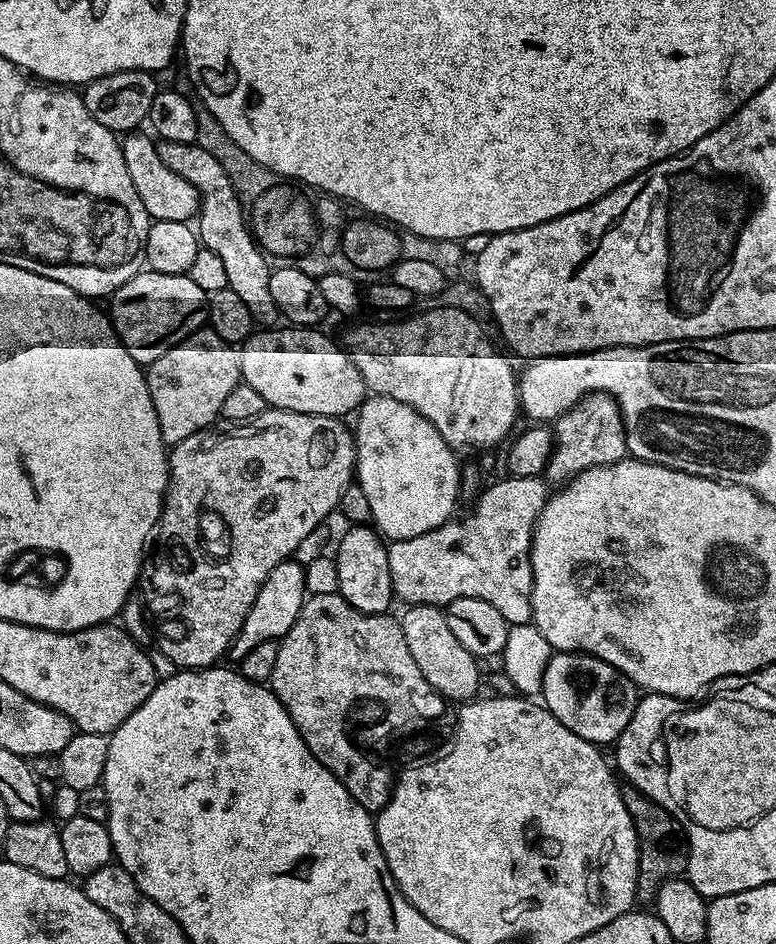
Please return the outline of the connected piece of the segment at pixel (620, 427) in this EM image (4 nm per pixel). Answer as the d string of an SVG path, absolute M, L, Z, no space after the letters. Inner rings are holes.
M590 392L576 407L571 408L555 421L555 448L548 462L546 476L563 485L580 472L600 468L604 464L616 464L629 455L624 419L613 396L605 392Z

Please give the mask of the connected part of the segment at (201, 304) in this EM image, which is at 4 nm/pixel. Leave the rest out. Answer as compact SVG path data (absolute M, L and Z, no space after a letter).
M141 270L111 293L112 327L124 349L136 363L147 366L154 363L166 350L178 346L186 337L199 332L208 319L209 293L204 292L187 274L175 276L151 270Z

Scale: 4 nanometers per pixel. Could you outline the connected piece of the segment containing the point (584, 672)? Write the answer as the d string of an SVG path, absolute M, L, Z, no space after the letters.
M556 652L549 658L549 665L546 666L544 686L542 691L542 703L549 712L562 722L574 734L578 734L583 740L589 740L597 746L611 745L626 730L626 722L636 709L638 689L626 674L622 674L610 662L602 662L596 656L589 656L582 652Z

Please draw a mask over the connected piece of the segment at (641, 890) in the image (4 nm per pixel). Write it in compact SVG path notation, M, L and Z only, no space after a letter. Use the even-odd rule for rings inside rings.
M631 786L621 787L620 793L626 802L626 810L634 822L634 830L640 837L640 877L636 879L636 899L641 905L648 906L656 899L656 892L667 880L683 877L688 870L688 845L664 844L675 832L678 825L672 813L660 804L655 804L649 796L642 795Z

